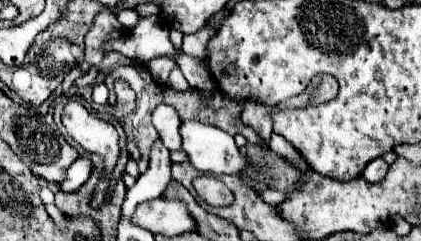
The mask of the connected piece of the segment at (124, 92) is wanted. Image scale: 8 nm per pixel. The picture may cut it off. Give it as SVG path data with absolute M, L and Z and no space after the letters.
M125 80L115 82L115 94L117 94L117 104L108 106L106 111L119 120L135 109L136 94L129 88L129 84Z

